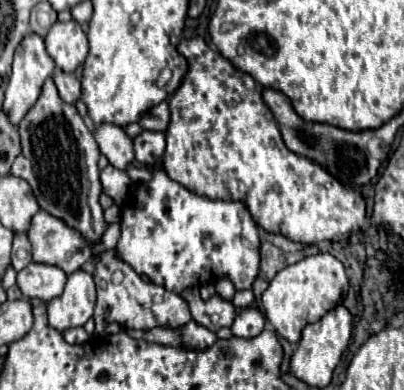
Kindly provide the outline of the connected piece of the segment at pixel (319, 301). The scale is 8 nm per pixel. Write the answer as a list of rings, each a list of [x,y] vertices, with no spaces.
[[[315,254],[291,266],[285,266],[285,270],[279,270],[275,278],[269,280],[269,286],[265,288],[265,292],[261,294],[261,302],[265,308],[267,320],[271,322],[275,332],[295,344],[301,340],[303,326],[317,322],[331,308],[341,304],[347,288],[349,288],[349,280],[343,264],[331,254]]]

